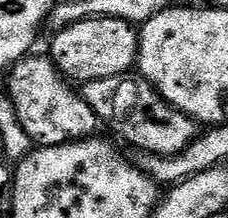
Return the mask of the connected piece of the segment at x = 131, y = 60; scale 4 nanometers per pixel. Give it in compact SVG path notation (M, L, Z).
M92 17L60 29L50 53L68 79L99 82L102 78L118 79L126 70L134 71L139 61L140 31L121 18Z

